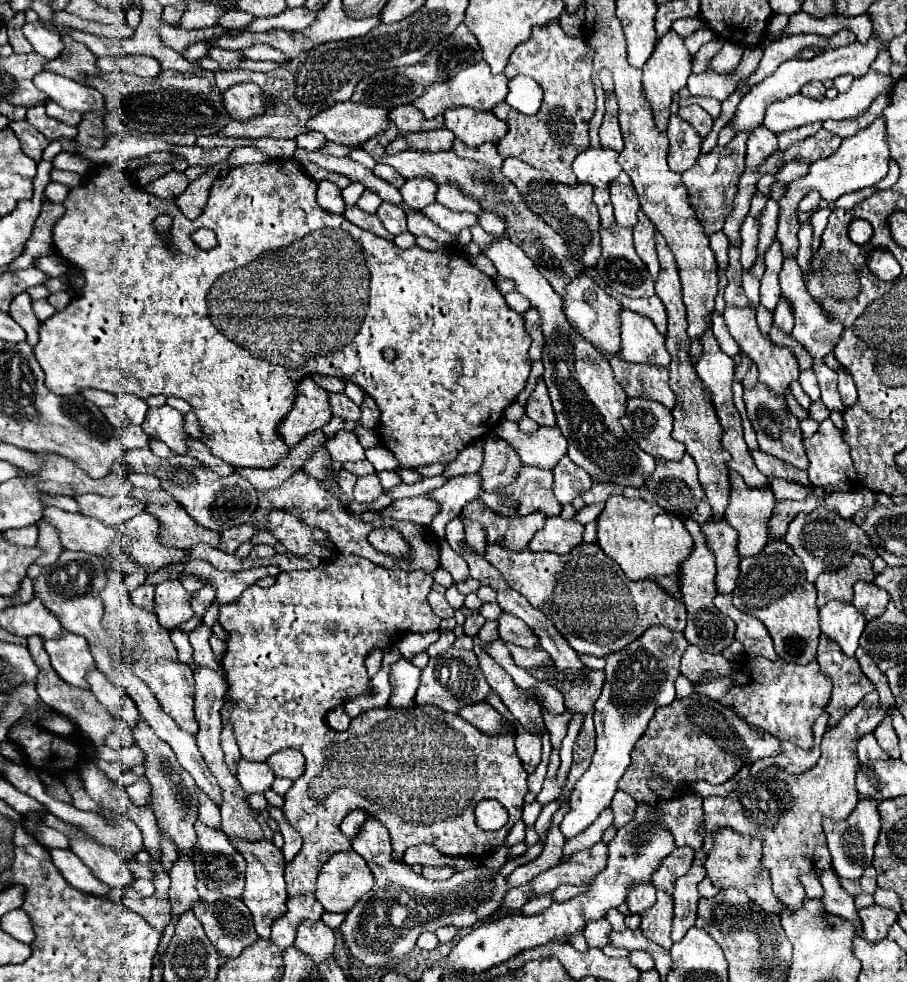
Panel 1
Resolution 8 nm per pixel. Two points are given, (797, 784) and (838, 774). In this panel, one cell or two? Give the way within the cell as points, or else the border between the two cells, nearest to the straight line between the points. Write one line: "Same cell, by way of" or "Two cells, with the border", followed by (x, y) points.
Same cell, by way of (820, 785)

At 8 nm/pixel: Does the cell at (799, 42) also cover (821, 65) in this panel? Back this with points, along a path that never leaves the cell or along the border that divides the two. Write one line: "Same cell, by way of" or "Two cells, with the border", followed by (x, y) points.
Two cells, with the border (821, 50), (828, 48), (836, 49), (837, 47), (839, 47)

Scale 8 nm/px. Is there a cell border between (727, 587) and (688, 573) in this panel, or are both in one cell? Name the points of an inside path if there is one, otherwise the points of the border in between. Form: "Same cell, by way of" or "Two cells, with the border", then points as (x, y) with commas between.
Two cells, with the border (701, 526), (709, 551), (714, 555), (715, 558), (717, 568), (715, 585), (718, 594)

